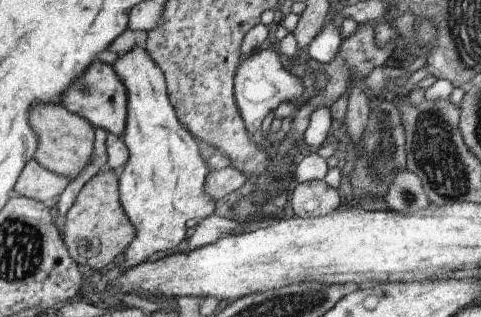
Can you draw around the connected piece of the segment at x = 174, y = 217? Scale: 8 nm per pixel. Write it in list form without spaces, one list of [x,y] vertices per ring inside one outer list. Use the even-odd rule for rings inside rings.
[[[140,41],[124,54],[117,55],[110,66],[122,83],[126,96],[125,128],[120,138],[127,148],[128,158],[117,172],[119,203],[135,230],[132,242],[123,250],[125,258],[117,266],[121,273],[131,266],[141,264],[142,261],[158,259],[178,250],[180,242],[182,243],[189,234],[184,227],[186,220],[189,218],[201,220],[212,214],[215,201],[208,200],[202,190],[204,176],[208,170],[199,155],[198,145],[176,118],[167,97],[162,71],[148,56]]]

